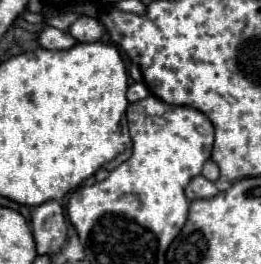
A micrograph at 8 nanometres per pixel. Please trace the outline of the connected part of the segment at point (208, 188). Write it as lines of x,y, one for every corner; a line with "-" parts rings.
202,175
194,177
194,179
188,183
188,187
186,187
186,197
188,197
190,201
202,199
202,197
214,197
216,193
218,193
216,185
214,185
212,181
208,181
206,177
202,177

